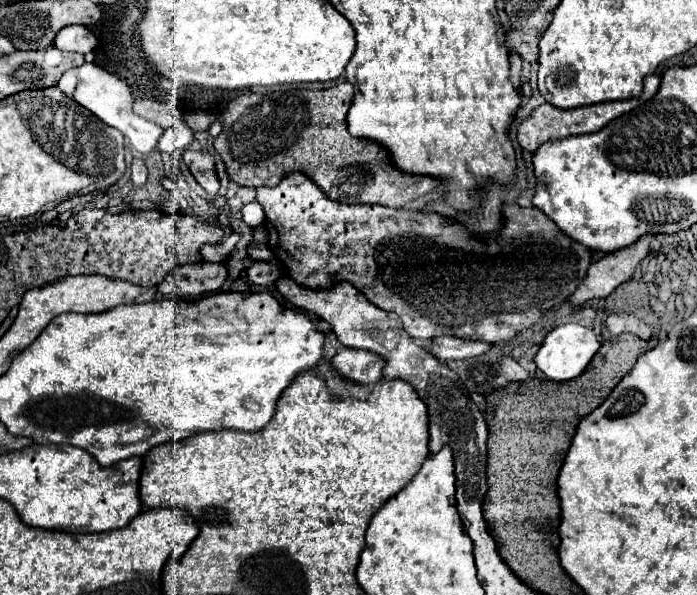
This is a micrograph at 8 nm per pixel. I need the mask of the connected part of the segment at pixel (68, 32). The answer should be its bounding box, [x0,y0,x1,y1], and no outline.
[53,26,97,54]

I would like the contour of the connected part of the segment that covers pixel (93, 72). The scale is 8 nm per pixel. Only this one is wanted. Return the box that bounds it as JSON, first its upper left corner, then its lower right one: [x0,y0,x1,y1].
[57,62,163,154]

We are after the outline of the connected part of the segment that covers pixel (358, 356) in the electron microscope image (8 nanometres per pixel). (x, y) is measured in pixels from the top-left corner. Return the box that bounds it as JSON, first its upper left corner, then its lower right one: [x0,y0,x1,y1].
[331,348,385,384]

